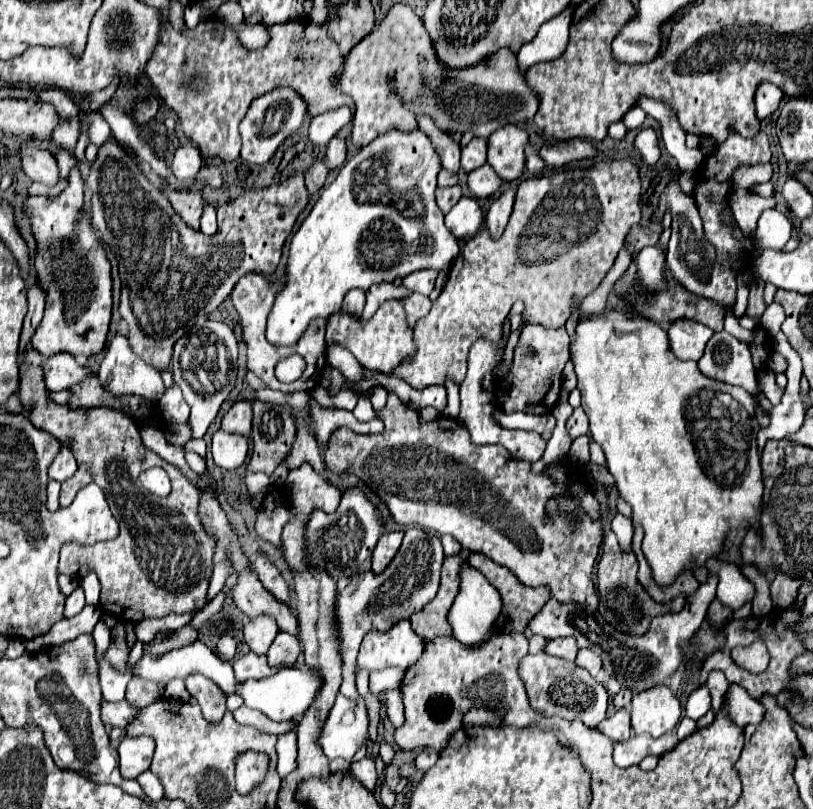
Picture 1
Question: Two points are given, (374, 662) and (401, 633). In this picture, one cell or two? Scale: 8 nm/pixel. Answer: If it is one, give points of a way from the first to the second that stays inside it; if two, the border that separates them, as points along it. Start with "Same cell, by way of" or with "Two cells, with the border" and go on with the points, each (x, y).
Same cell, by way of (391, 647)

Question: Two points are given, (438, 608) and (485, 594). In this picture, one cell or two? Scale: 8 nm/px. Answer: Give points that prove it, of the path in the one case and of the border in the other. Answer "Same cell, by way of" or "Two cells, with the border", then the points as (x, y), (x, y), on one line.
Two cells, with the border (445, 557), (463, 556), (463, 563), (461, 563), (459, 571), (459, 588), (454, 598), (454, 603), (447, 615), (447, 621), (453, 636)

